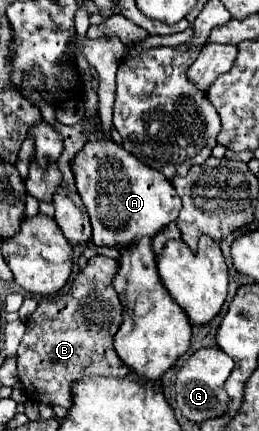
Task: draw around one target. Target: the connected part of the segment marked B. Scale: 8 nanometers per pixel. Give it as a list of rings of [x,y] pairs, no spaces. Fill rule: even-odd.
[[[96,256],[88,260],[88,266],[74,278],[70,290],[62,294],[58,300],[40,300],[38,308],[26,318],[26,334],[18,348],[18,378],[34,402],[42,402],[48,406],[72,406],[72,388],[84,376],[112,376],[122,378],[128,376],[128,368],[118,360],[118,354],[112,346],[112,340],[122,324],[122,302],[112,282],[118,272],[118,262],[106,256]]]

